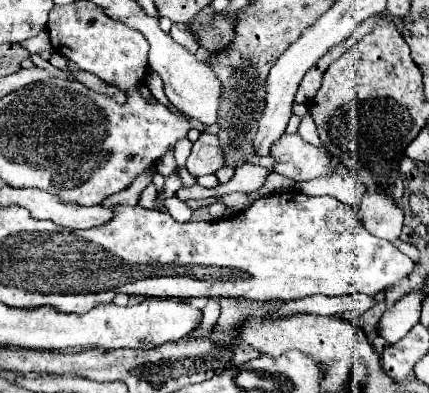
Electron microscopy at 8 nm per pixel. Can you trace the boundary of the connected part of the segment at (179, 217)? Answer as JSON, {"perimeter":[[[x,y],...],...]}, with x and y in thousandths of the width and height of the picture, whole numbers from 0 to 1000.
{"perimeter":[[[392,501],[378,511],[378,522],[387,527],[387,537],[410,557],[410,562],[438,562],[448,552],[448,532],[420,511],[415,501]]]}

